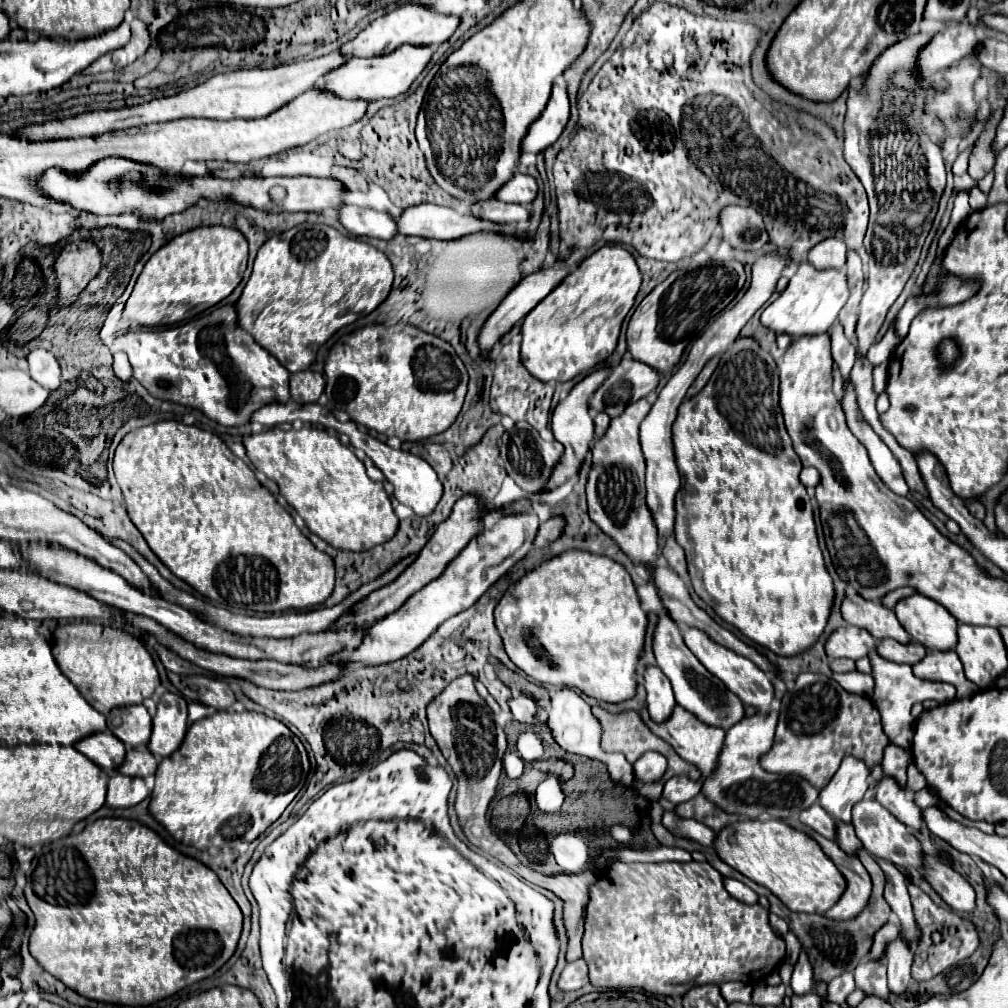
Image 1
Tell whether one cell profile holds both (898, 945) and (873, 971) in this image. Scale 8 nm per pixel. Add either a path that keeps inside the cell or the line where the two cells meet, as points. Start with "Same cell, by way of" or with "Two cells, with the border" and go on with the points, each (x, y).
Two cells, with the border (884, 961), (884, 963), (886, 964), (886, 977), (888, 979), (888, 987), (892, 993)

